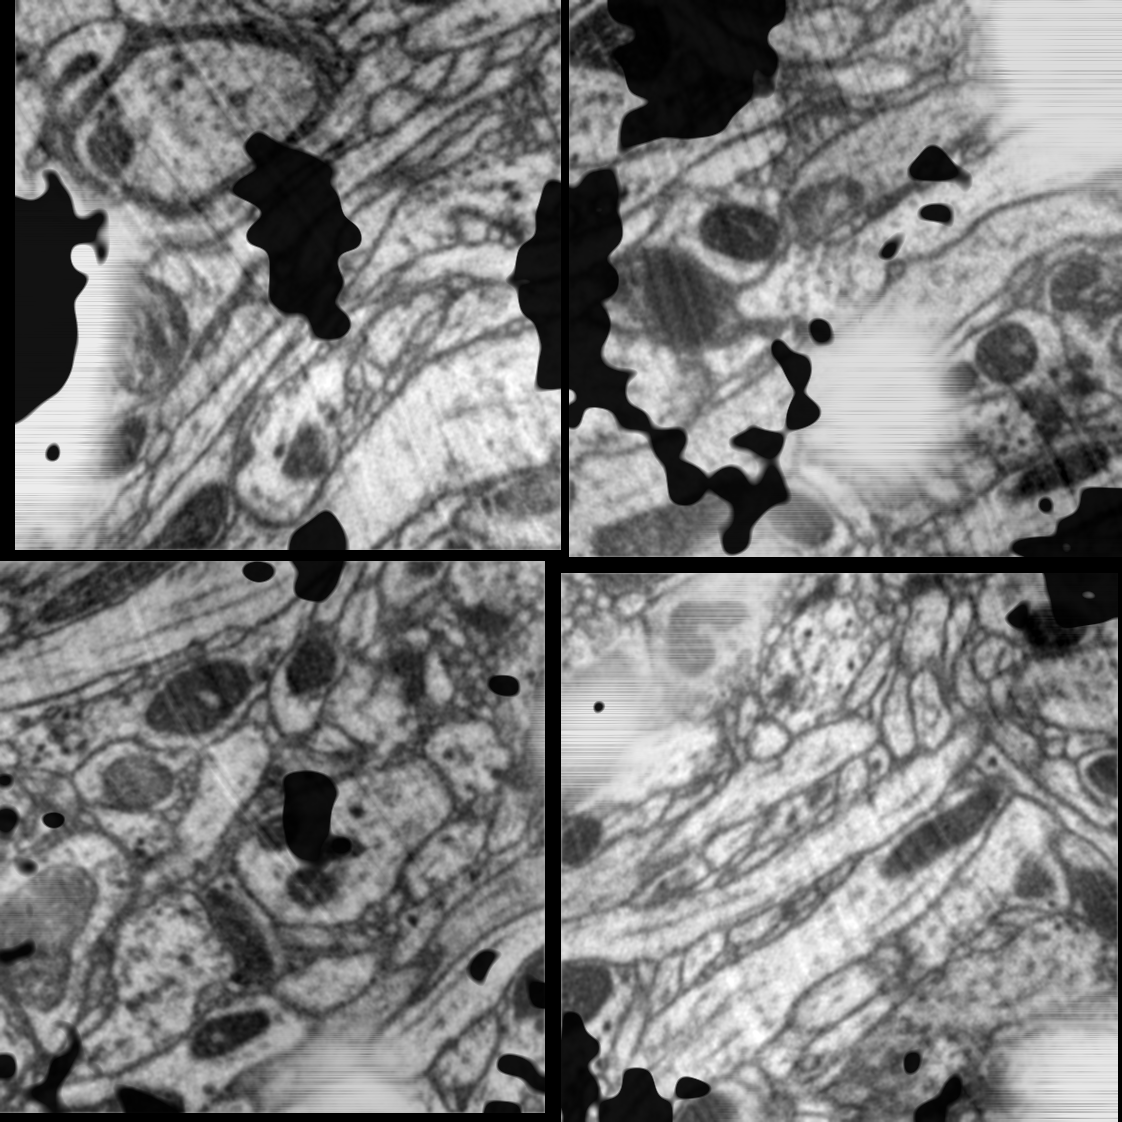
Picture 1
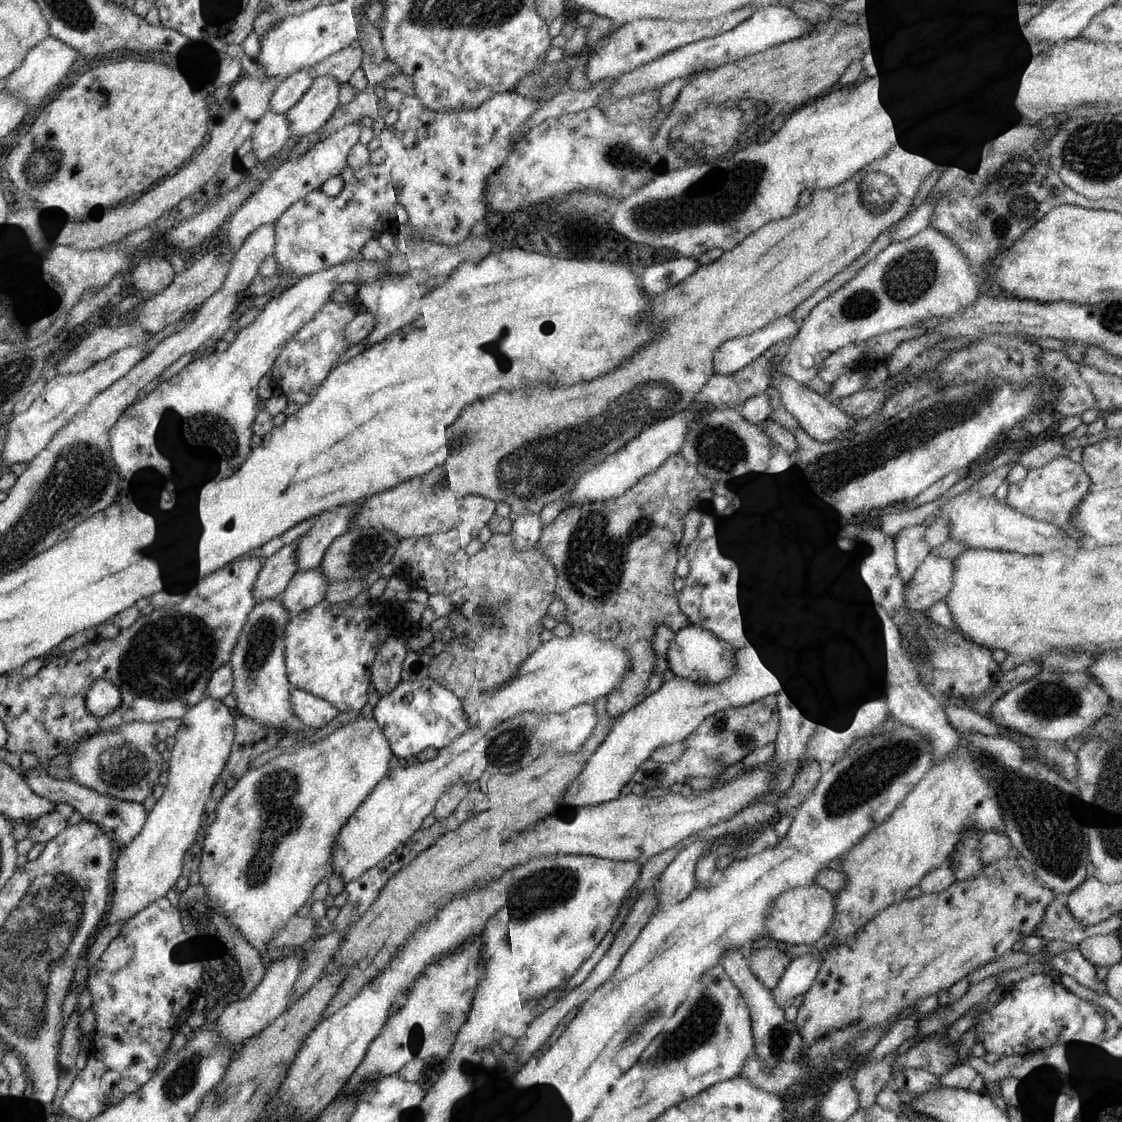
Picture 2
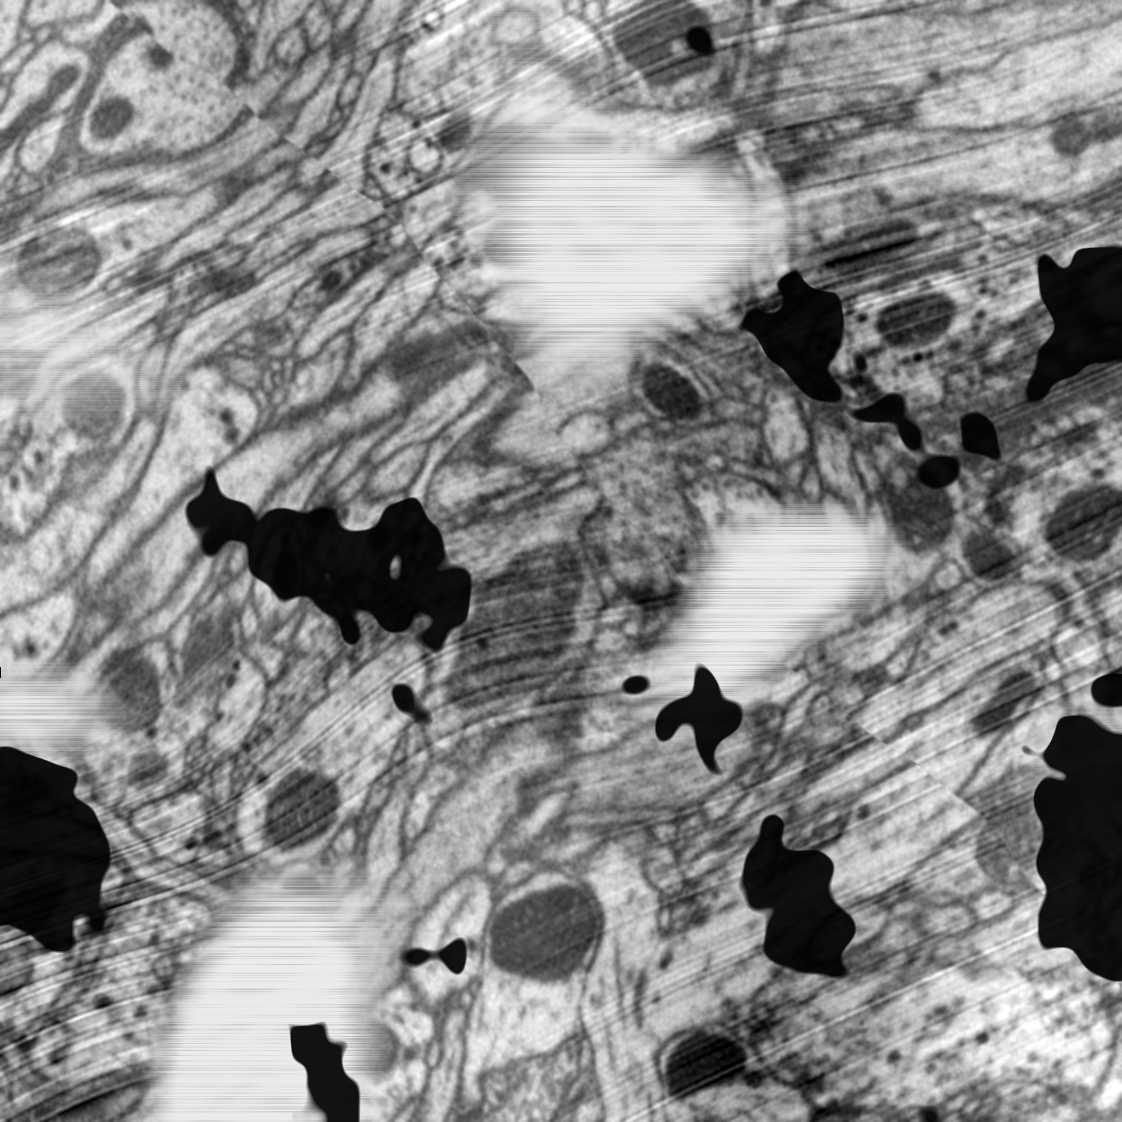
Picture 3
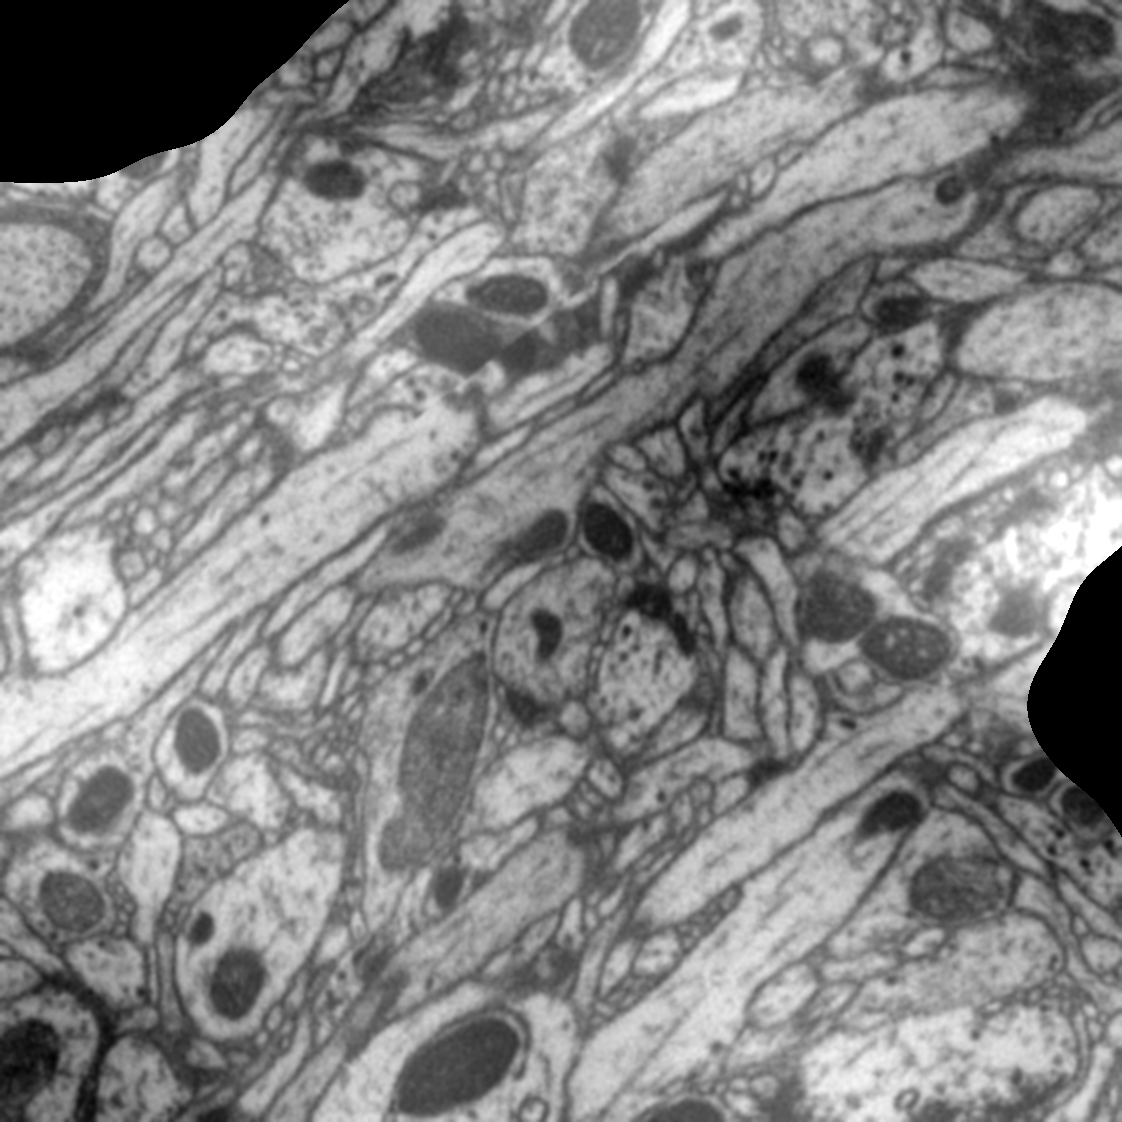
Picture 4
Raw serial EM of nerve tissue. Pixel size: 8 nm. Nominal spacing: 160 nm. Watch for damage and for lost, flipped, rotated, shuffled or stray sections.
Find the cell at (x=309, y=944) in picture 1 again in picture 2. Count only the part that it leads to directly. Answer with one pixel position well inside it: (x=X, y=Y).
(x=299, y=930)

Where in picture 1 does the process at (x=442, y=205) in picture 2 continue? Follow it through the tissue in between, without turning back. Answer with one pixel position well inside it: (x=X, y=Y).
(x=522, y=194)

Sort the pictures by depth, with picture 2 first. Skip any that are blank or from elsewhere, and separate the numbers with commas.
2, 1, 4, 3

